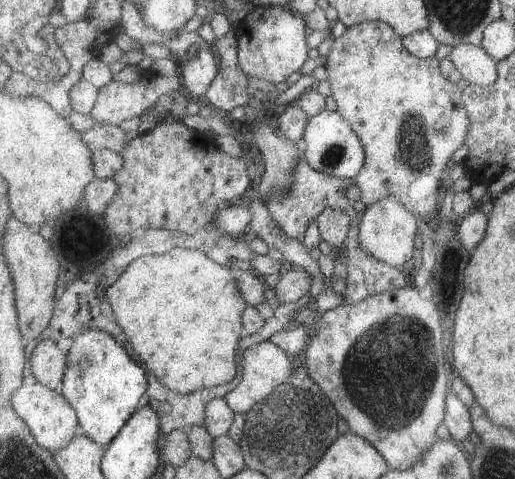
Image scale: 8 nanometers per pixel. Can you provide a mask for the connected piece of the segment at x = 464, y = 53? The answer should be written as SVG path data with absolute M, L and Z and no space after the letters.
M459 44L454 46L450 56L471 85L487 87L497 81L499 61L491 57L482 45Z

